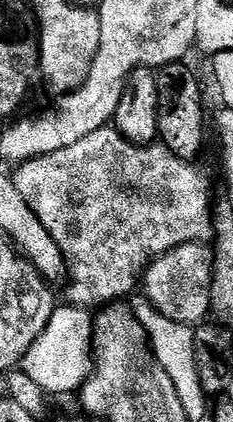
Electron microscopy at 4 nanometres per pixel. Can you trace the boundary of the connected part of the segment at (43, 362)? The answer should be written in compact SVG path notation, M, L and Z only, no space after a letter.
M71 305L57 306L46 329L42 329L34 345L30 345L30 349L24 355L22 370L37 385L42 385L42 389L49 396L79 392L84 382L94 375L93 330L94 315L91 310Z

